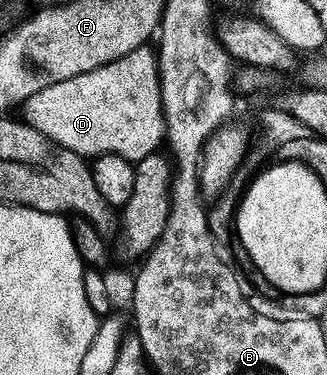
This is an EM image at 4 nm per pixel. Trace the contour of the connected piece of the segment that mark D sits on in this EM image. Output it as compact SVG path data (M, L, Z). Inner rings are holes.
M145 44L128 55L96 67L93 71L82 72L72 79L52 83L41 91L35 92L22 103L23 121L27 122L42 136L57 142L70 152L85 156L97 154L117 154L133 164L141 162L146 156L157 153L165 141L164 109L160 99L160 63L155 49Z

